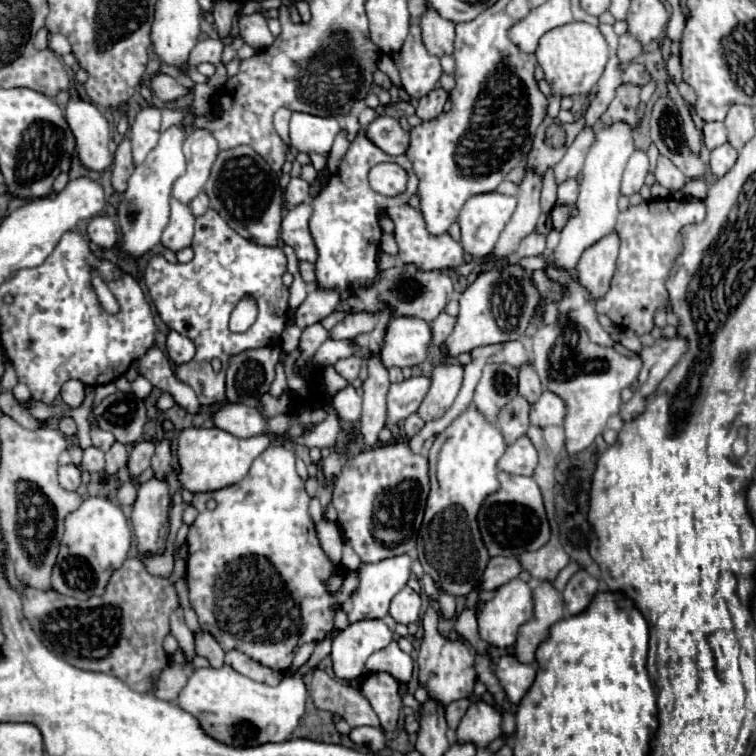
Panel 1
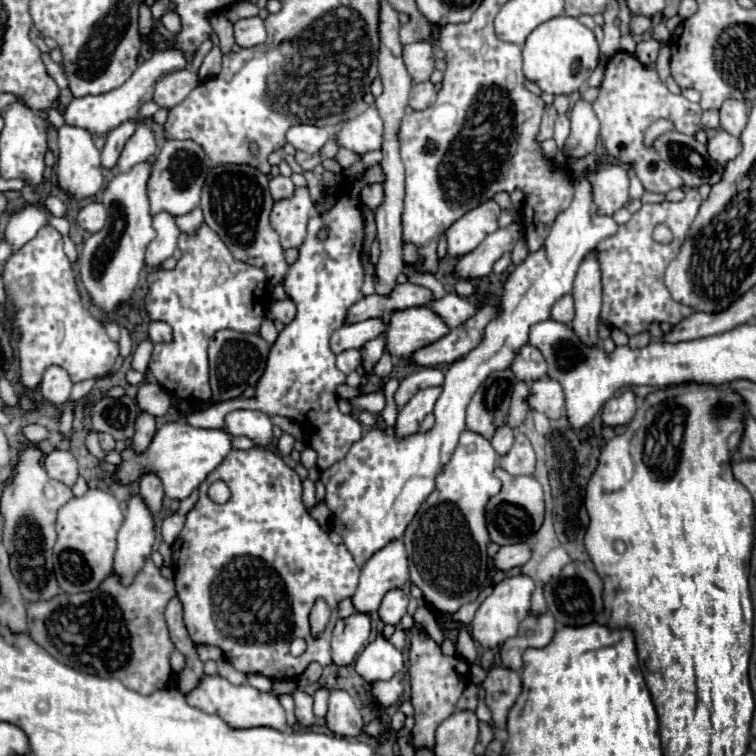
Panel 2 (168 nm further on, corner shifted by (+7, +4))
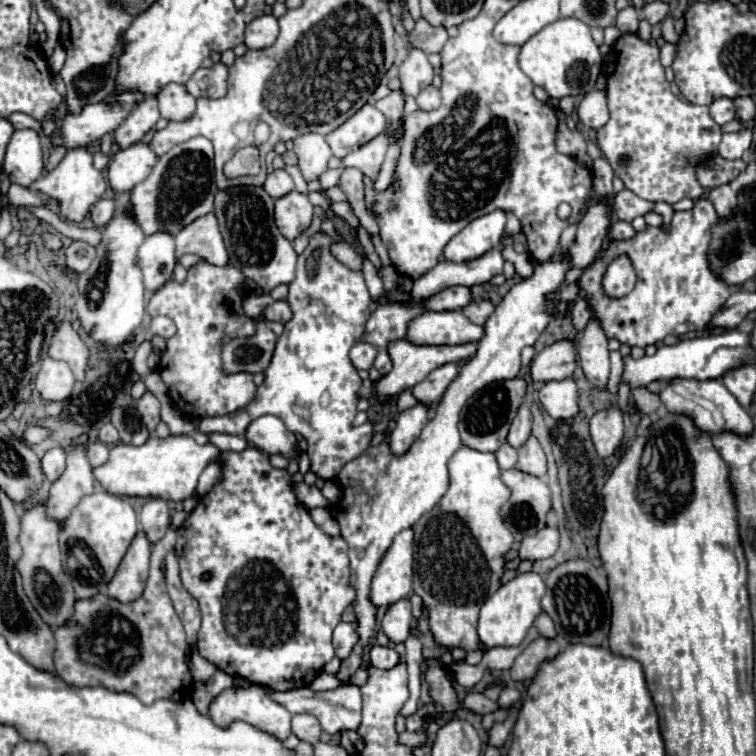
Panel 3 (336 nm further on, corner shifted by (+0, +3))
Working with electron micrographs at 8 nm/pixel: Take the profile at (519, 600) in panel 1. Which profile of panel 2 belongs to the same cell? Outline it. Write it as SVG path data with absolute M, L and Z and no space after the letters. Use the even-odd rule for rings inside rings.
M512 576L502 580L500 584L494 586L492 594L478 606L474 620L472 620L472 638L482 646L482 648L498 648L502 646L508 638L516 636L520 622L530 614L530 602L532 602L532 592L536 584L530 576Z

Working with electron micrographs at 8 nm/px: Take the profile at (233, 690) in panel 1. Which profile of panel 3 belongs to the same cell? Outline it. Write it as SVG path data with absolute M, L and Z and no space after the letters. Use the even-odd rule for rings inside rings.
M255 685L249 689L239 689L239 687L231 687L225 689L223 693L219 693L211 705L209 705L209 717L219 725L219 727L227 727L231 721L245 721L261 731L267 731L271 735L275 735L277 739L287 739L291 735L291 713L287 709L283 709L283 705L279 705L277 701L273 701L263 687Z

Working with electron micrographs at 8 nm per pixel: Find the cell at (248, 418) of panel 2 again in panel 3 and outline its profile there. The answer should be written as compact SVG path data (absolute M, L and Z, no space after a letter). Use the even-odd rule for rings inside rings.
M261 415L257 417L245 431L245 439L249 443L253 443L257 449L273 455L273 453L281 453L285 457L297 457L297 453L293 451L297 439L295 435L283 425L283 421L279 421L279 417L275 415Z

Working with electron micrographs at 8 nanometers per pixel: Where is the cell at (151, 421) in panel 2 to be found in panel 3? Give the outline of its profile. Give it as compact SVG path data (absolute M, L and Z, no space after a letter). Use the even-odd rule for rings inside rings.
M147 391L147 393L137 401L137 411L139 411L143 423L147 425L149 433L153 433L155 427L159 425L159 421L161 421L161 405L159 405L157 397Z

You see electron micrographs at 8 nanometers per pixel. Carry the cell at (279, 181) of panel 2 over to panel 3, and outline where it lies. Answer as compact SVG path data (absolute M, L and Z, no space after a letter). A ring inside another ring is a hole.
M277 169L271 175L267 175L267 181L263 187L273 199L279 199L279 197L285 197L287 193L291 193L295 189L295 183L283 169Z

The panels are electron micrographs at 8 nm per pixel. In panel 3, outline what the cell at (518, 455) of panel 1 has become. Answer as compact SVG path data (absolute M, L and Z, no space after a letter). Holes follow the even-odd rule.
M531 435L527 439L527 443L519 449L519 461L517 461L517 469L523 473L531 473L535 477L545 477L547 473L547 461L545 461L545 453L539 445L539 441Z

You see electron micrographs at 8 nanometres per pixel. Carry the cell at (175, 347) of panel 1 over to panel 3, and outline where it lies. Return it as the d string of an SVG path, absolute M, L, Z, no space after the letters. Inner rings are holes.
M155 317L151 321L151 333L159 335L163 339L169 339L175 335L175 323L169 317Z

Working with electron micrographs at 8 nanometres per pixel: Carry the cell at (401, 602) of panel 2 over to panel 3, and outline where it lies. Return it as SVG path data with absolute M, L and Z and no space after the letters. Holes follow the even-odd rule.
M399 599L397 603L389 605L381 629L393 643L403 643L411 631L411 603L409 599Z

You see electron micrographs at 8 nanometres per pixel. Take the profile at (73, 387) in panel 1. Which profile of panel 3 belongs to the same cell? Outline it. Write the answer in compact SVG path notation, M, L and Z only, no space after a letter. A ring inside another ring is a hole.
M49 357L41 363L41 369L35 377L35 389L45 401L65 401L71 397L73 385L75 377L67 363Z

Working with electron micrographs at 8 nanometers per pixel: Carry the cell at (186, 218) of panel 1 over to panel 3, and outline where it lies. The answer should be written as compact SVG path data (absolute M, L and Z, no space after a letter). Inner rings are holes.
M153 233L139 247L139 265L143 267L143 281L149 293L157 291L173 277L175 267L175 237L171 233Z

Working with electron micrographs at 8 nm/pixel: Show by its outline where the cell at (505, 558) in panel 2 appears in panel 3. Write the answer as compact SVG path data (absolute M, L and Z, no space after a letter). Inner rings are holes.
M545 527L531 537L523 537L519 545L519 559L539 561L551 557L559 547L559 533L553 527Z

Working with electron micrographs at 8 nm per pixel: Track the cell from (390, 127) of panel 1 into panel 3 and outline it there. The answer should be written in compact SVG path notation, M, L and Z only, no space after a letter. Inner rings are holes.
M363 105L359 113L355 113L351 119L347 119L341 127L331 131L327 135L327 143L331 149L357 149L359 145L365 145L367 141L375 139L379 133L385 131L385 117L375 109L373 105Z

